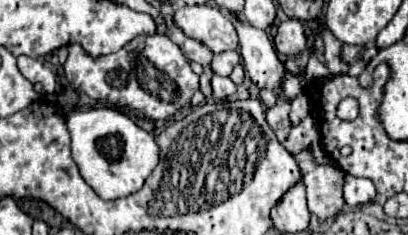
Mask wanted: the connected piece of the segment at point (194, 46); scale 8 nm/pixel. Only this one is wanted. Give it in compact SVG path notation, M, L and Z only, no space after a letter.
M186 39L184 45L182 45L182 51L186 53L186 57L190 61L196 61L200 65L208 65L212 61L212 51L204 43L200 43L196 39Z

